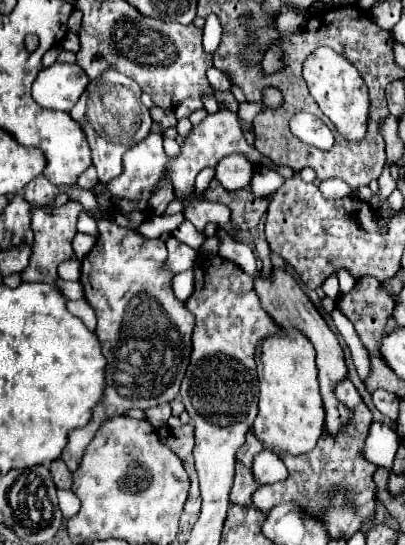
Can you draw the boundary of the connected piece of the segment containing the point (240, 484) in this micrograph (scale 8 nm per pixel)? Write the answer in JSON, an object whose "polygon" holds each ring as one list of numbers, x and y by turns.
{"polygon":[[236,464,236,478,234,478,234,486,230,492,230,502,240,504,240,506,252,506,252,494,258,488,260,484,256,484,254,474,246,466]]}

